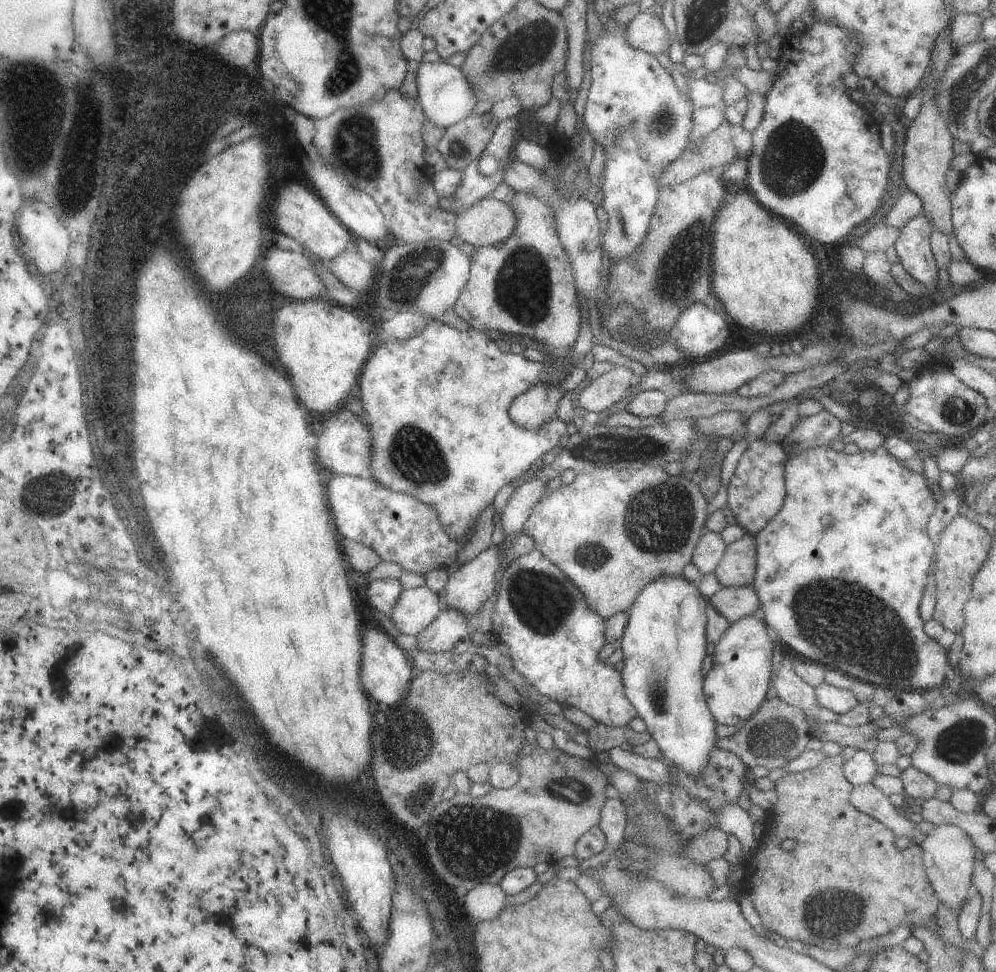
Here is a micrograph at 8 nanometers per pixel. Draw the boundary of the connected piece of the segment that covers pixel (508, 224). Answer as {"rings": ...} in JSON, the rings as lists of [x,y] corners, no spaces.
{"rings":[[[493,197],[476,200],[456,216],[454,234],[474,247],[504,242],[516,228],[516,214],[504,201]]]}

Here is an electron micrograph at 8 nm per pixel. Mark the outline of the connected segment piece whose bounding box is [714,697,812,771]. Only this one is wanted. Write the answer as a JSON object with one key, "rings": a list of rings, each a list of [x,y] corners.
{"rings":[[[778,697],[766,699],[760,708],[744,721],[734,734],[716,738],[714,742],[718,748],[734,752],[748,768],[764,766],[772,771],[785,766],[792,758],[800,756],[808,750],[808,742],[812,737],[810,724],[806,722],[806,714],[802,709],[782,702]]]}

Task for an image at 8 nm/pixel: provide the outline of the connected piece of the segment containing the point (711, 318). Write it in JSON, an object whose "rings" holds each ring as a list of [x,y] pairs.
{"rings":[[[694,302],[680,314],[669,335],[678,351],[685,353],[685,360],[700,358],[722,348],[729,336],[728,326],[725,314]]]}

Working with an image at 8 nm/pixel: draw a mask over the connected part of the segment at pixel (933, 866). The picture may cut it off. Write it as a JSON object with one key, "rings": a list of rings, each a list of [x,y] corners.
{"rings":[[[935,825],[934,830],[925,835],[920,845],[923,850],[923,864],[926,868],[926,876],[930,880],[930,886],[934,890],[936,898],[946,908],[959,912],[972,888],[971,875],[978,850],[972,843],[972,838],[960,826]]]}

